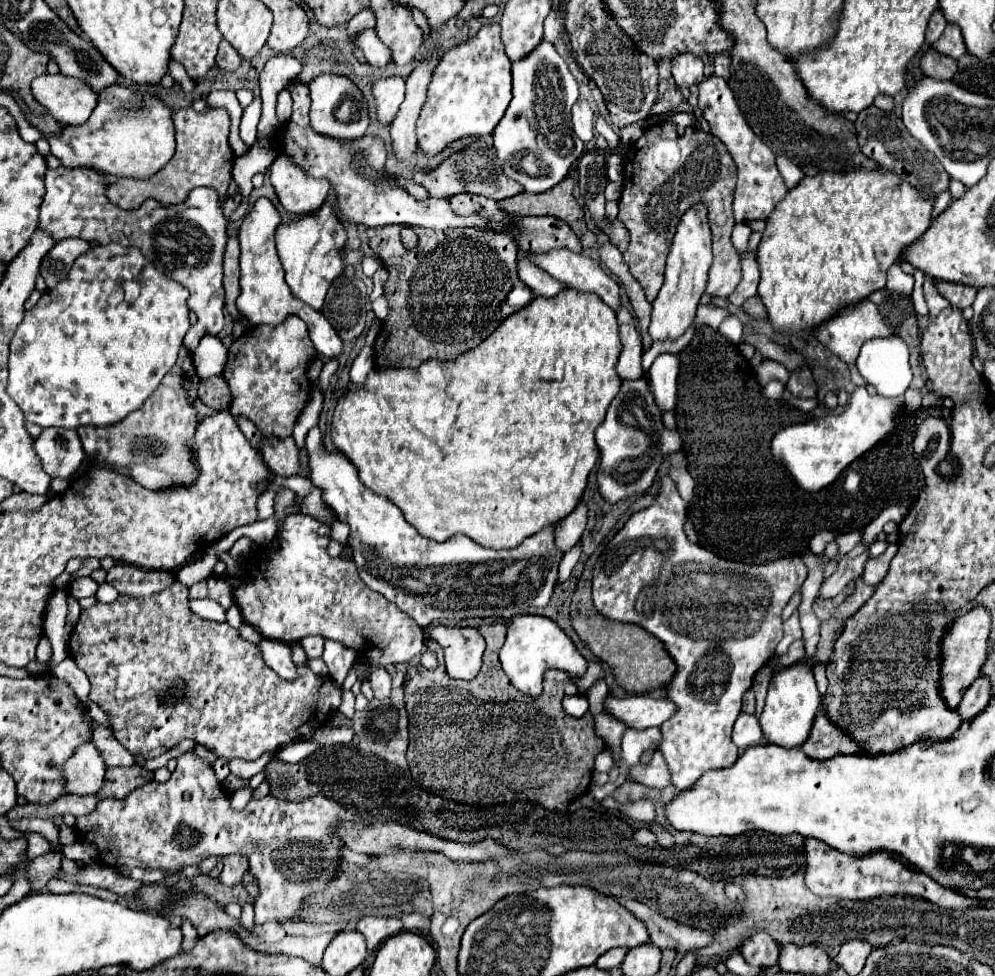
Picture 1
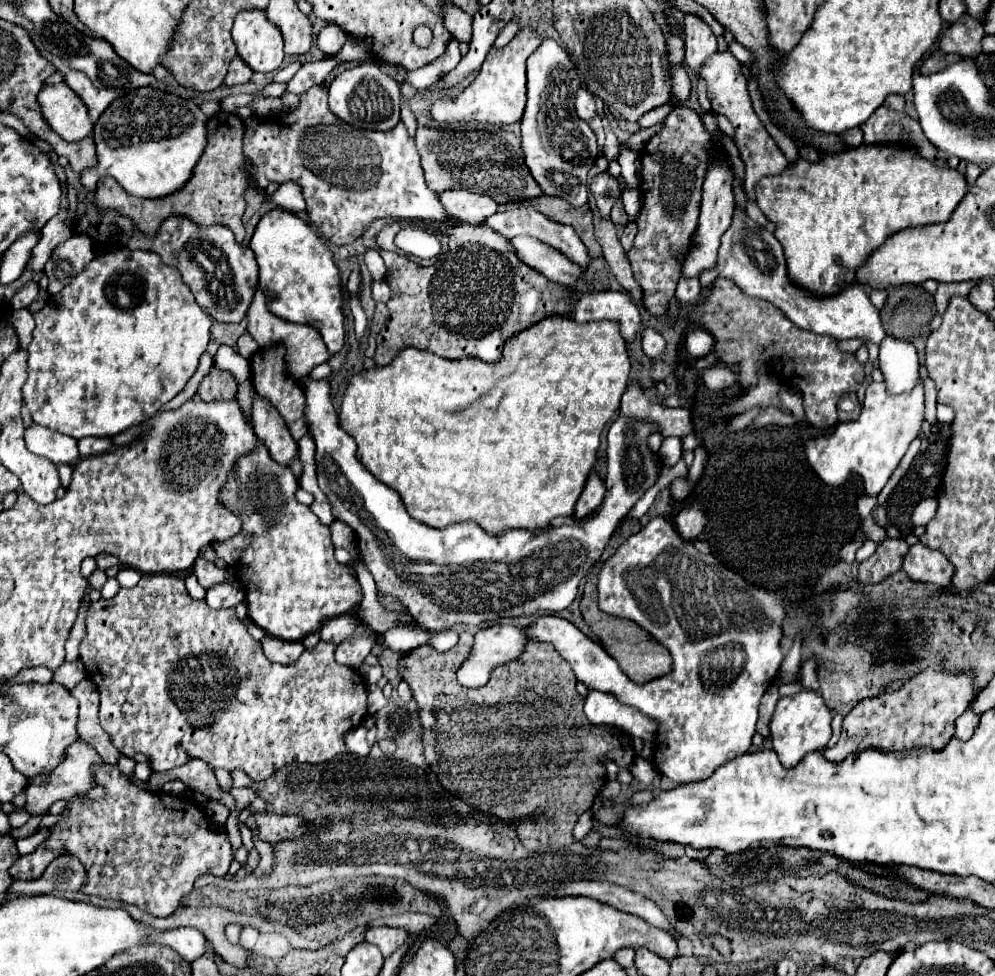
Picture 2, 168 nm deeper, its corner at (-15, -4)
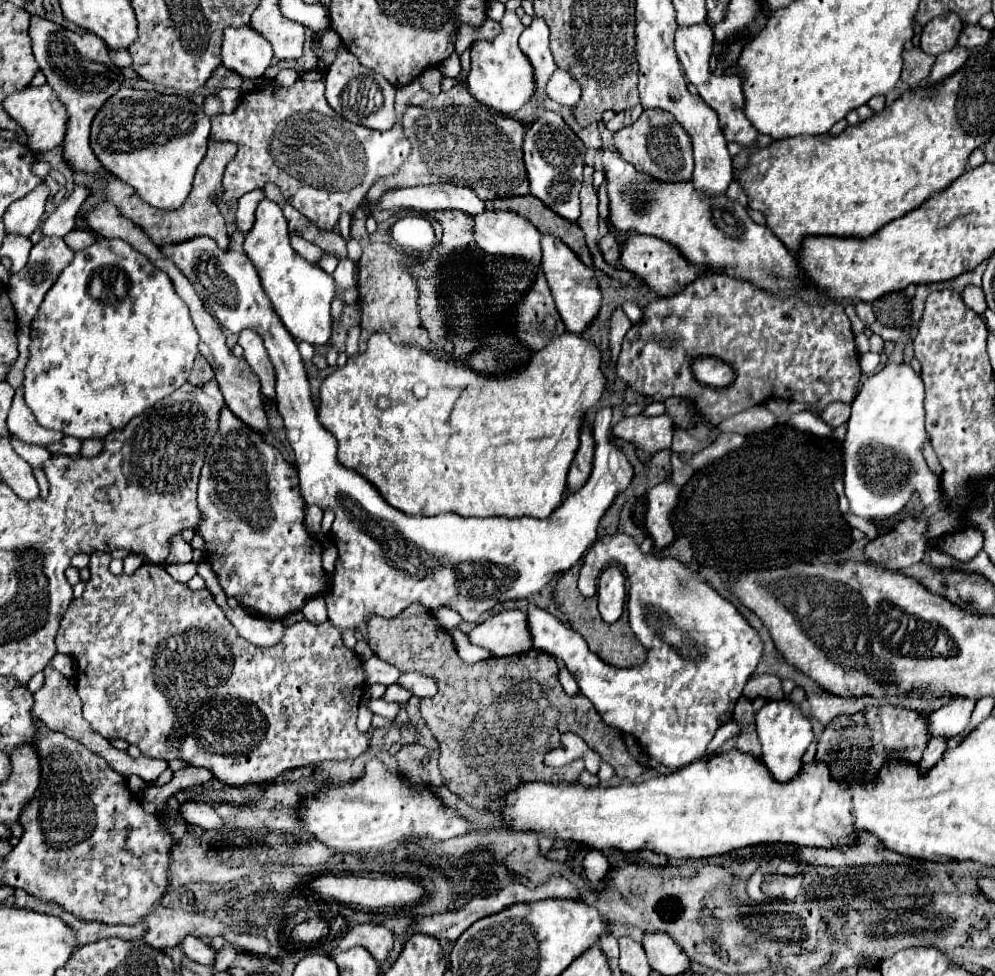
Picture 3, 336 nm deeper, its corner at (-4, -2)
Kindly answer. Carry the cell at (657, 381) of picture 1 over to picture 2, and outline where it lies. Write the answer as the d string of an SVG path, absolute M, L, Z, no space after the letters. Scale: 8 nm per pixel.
M669 437L663 441L659 454L665 466L674 466L682 457L682 439Z

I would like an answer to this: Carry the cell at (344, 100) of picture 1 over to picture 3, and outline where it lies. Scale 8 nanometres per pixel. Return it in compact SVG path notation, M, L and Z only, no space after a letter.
M345 47L337 53L335 61L331 63L327 75L325 75L325 97L327 103L347 121L357 123L357 125L365 125L369 129L377 129L377 131L385 131L393 127L395 121L395 87L389 85L389 81L385 81L385 77L381 77L379 73L369 73L369 69L365 69L357 57L353 57L353 53L349 53Z

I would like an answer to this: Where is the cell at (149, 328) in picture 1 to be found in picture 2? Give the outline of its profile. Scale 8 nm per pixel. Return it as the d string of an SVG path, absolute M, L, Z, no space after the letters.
M116 247L104 255L94 257L86 269L72 279L70 285L66 285L58 295L52 295L46 299L46 305L40 311L32 313L36 319L36 329L32 333L32 343L28 347L28 379L22 387L24 395L24 405L30 411L34 423L44 425L52 431L72 435L76 439L96 435L96 437L110 437L126 431L132 425L138 425L146 419L150 419L164 403L168 403L182 387L186 381L194 375L196 365L200 355L206 351L206 345L210 341L210 317L200 309L200 305L194 301L194 295L190 293L190 287L180 279L180 271L174 267L166 265L160 261L160 257L152 251L142 251L142 249L126 249L126 247Z

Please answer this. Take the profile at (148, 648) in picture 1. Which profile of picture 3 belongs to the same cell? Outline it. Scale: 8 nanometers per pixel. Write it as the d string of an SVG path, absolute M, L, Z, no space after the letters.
M91 553L89 555L89 571L91 579L87 581L87 587L79 599L73 599L69 603L69 609L65 611L61 619L59 633L55 637L57 653L69 655L75 663L75 677L77 677L77 693L83 701L83 717L91 723L91 727L101 733L105 739L125 739L131 745L137 745L143 755L157 757L157 759L181 759L193 767L205 767L213 773L215 779L233 785L253 785L253 783L269 783L275 777L279 777L283 771L303 765L321 763L327 759L343 761L343 759L357 759L363 751L369 747L369 739L365 733L361 733L355 725L357 719L357 707L363 699L363 685L365 685L365 673L363 673L363 661L359 655L351 649L347 649L341 641L341 633L333 629L331 621L325 621L321 625L313 625L311 621L299 621L285 629L285 639L281 639L271 649L255 647L253 643L245 641L235 627L225 617L223 609L217 607L213 595L207 589L191 591L187 585L175 581L163 565L145 563L141 565L133 575L113 575L109 571L111 555L109 553Z

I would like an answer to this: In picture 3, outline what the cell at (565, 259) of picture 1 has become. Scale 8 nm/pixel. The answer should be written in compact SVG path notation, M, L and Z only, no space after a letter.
M485 209L473 217L473 237L477 247L495 255L515 255L525 257L527 261L541 265L541 245L537 243L537 229L521 215L513 211L489 211Z

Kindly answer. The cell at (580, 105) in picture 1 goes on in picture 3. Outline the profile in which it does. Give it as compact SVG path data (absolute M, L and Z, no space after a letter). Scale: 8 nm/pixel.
M557 69L553 73L553 77L549 79L549 83L545 87L545 93L549 99L553 99L561 105L567 105L567 107L573 107L581 97L581 89L579 89L577 81L565 69Z

